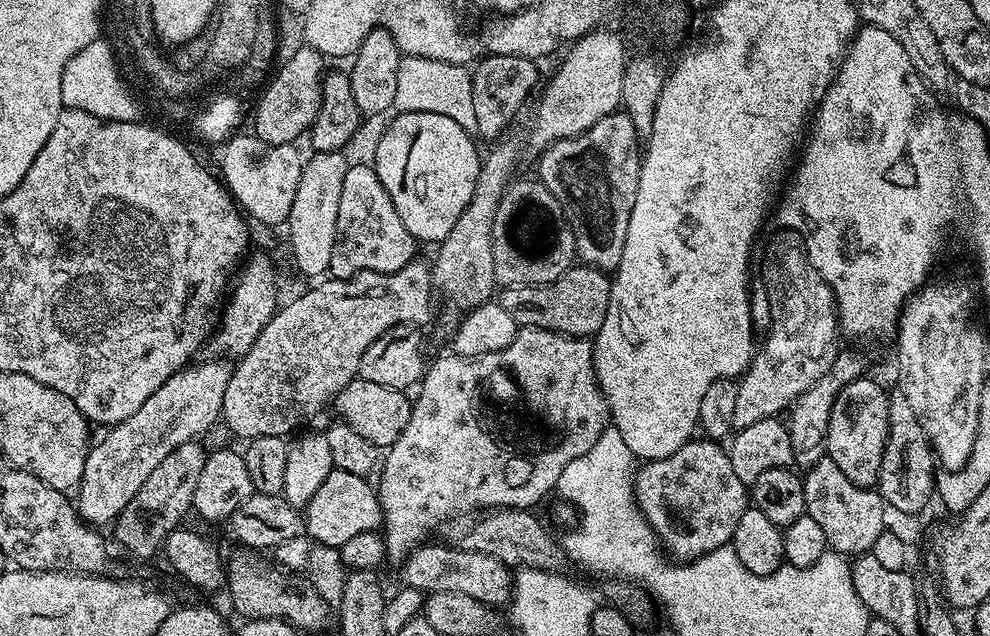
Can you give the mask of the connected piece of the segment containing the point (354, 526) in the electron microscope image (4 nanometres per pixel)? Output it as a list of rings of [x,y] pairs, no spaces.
[[[334,468],[326,475],[326,480],[315,491],[307,505],[302,509],[302,524],[313,537],[315,543],[331,548],[341,548],[347,540],[363,532],[377,531],[385,523],[386,512],[382,500],[376,497],[369,481],[358,474]]]

